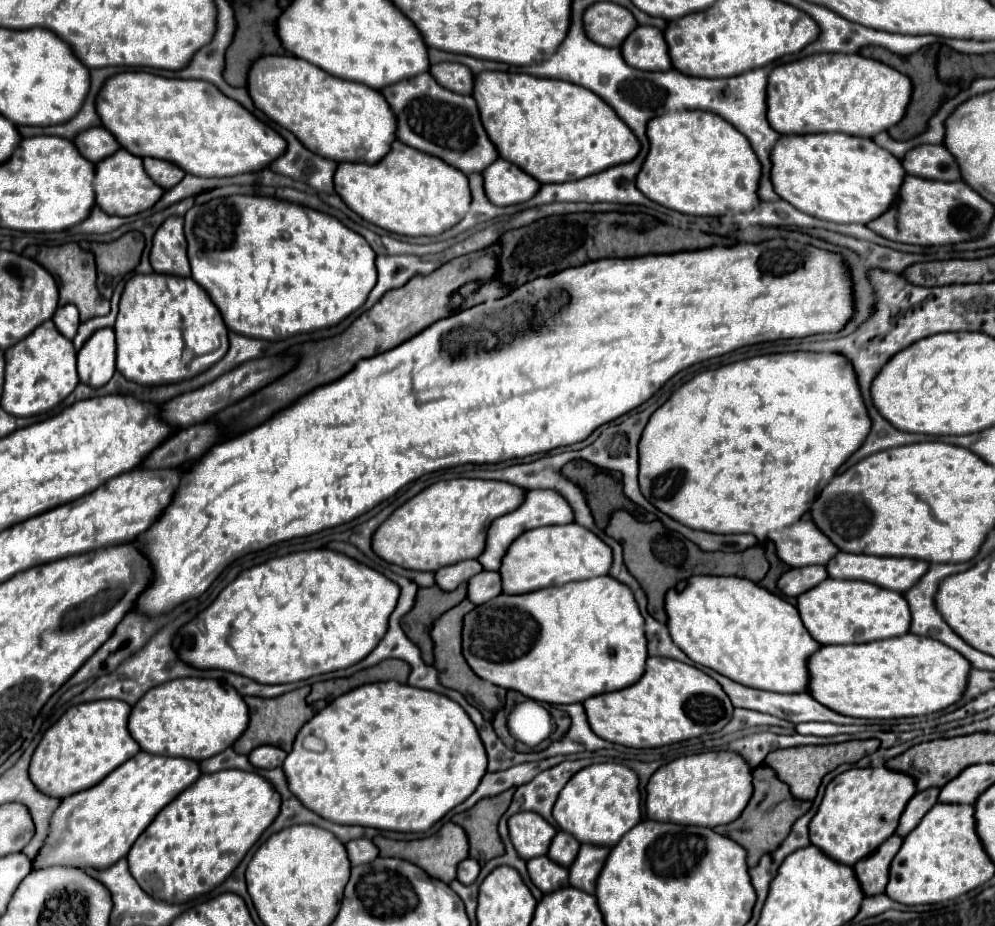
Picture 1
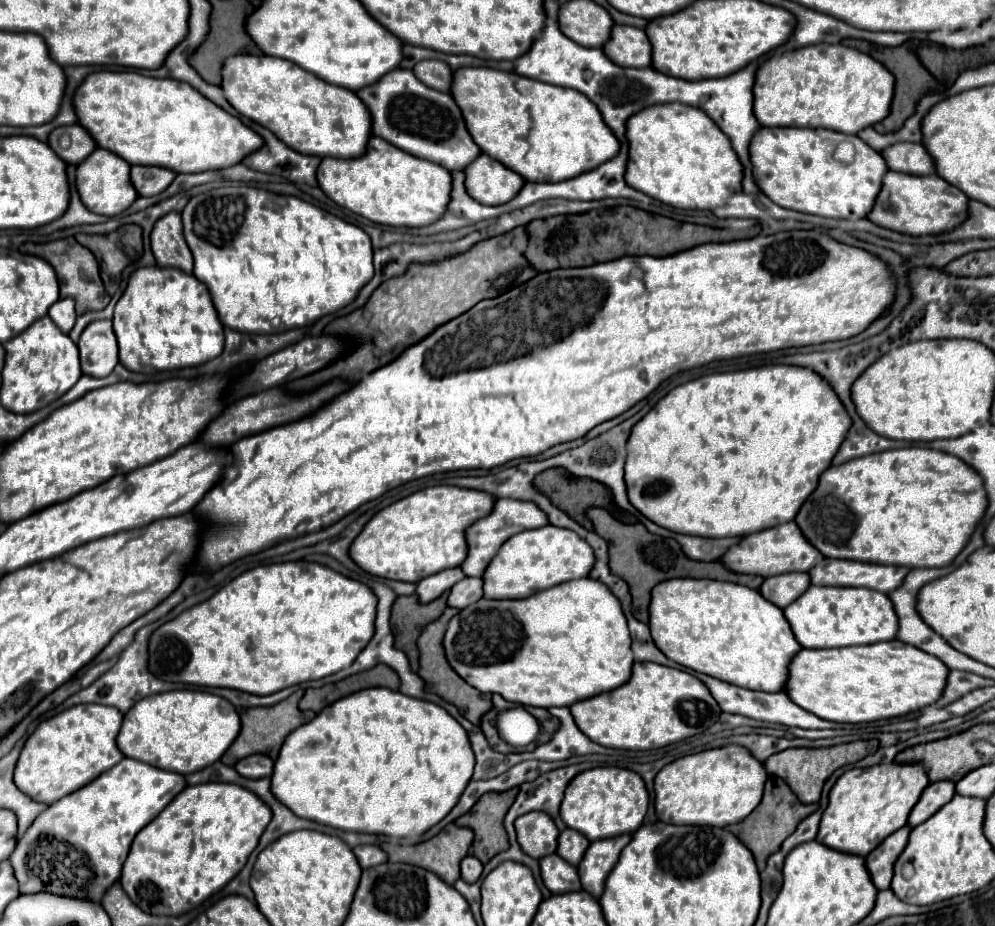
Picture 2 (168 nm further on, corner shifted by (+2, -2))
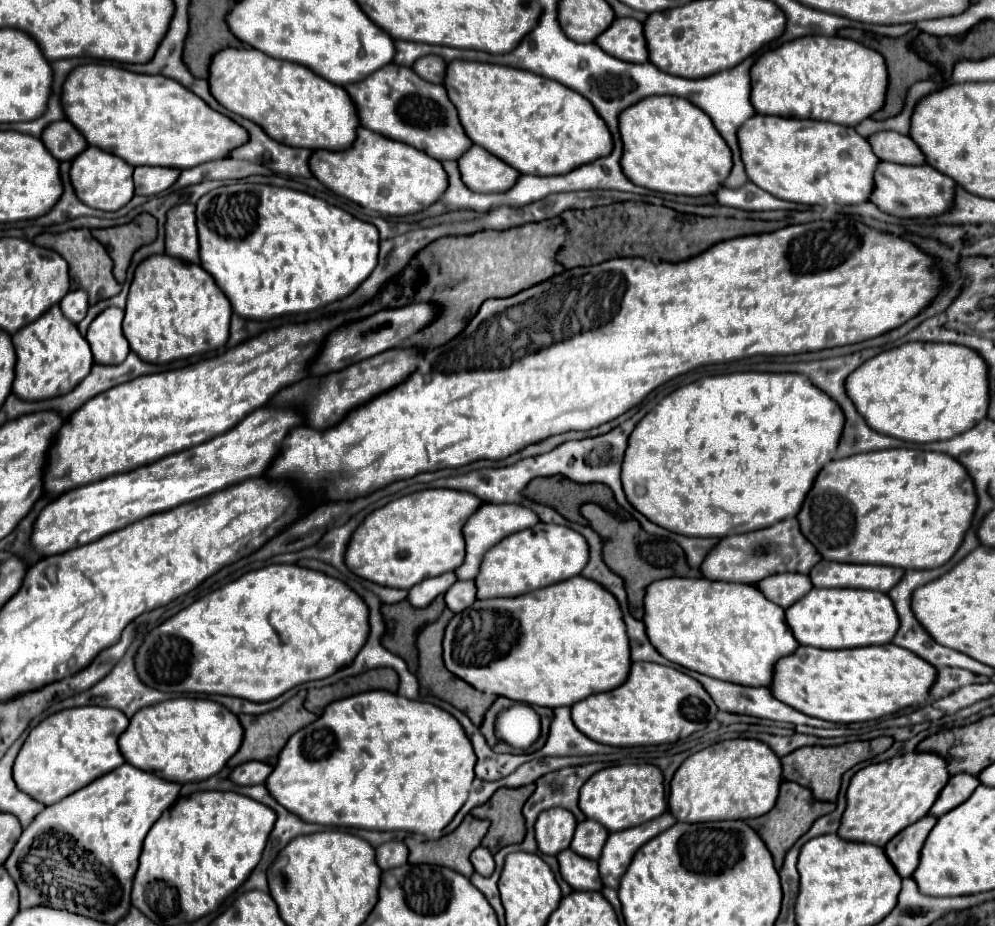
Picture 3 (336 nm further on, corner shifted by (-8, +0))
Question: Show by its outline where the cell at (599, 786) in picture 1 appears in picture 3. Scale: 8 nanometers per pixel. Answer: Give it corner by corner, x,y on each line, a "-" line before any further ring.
616,765
594,773
580,791
580,809
588,819
598,819
610,833
642,825
666,811
664,775
656,765

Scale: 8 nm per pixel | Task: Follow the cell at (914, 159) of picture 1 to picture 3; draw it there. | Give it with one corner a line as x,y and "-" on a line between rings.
880,131
878,135
870,135
868,143
880,161
892,161
900,165
924,163
922,151
916,147
916,143
908,135
900,135
894,131

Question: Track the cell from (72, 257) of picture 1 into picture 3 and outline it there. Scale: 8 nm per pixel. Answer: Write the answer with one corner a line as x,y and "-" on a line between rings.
82,227
82,229
68,229
64,233
40,233
34,239
36,245
54,249
56,253
60,253
68,265
70,265
70,289
84,289
88,293
88,301
90,305
98,303
100,299
110,299
114,295
120,293
120,283
114,279
112,275
112,259
106,251
106,247
102,247
102,243
98,243
92,235
90,229

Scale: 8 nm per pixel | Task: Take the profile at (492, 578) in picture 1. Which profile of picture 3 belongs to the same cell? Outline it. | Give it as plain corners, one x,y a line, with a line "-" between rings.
458,581
458,583
454,583
454,587
450,587
450,591
444,593
444,601
446,601
448,609
454,613
470,607
470,603
474,603
474,599
476,599
474,581

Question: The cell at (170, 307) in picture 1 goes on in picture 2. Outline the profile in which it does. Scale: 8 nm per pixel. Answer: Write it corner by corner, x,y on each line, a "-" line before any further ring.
140,267
114,309
114,333
120,347
120,363
144,375
198,367
224,349
224,327
204,283
180,269

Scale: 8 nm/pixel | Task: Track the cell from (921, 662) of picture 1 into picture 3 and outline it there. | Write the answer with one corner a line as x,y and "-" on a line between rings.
894,643
838,651
798,647
774,665
770,689
776,699
806,711
806,715
832,723
856,723
918,705
928,695
934,677
936,671
930,663

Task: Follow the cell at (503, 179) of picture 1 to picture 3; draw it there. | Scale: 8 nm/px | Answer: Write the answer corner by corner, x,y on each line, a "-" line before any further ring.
470,145
470,151
466,151
466,155
462,155
462,159
456,163
464,185
478,193
506,191
516,183
520,175
510,165
478,145

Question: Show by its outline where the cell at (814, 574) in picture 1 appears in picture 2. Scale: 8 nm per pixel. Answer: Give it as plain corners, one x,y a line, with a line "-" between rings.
784,573
784,575
766,577
760,587
760,593
768,601
772,601
780,609
784,609
792,601
796,601
808,587
810,587
808,573

